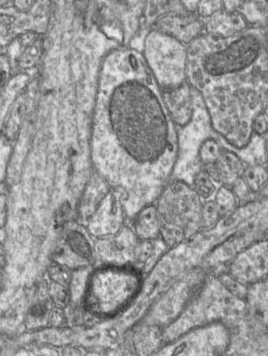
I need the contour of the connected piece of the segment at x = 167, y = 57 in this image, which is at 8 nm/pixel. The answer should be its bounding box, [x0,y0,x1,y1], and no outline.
[142,28,187,90]

